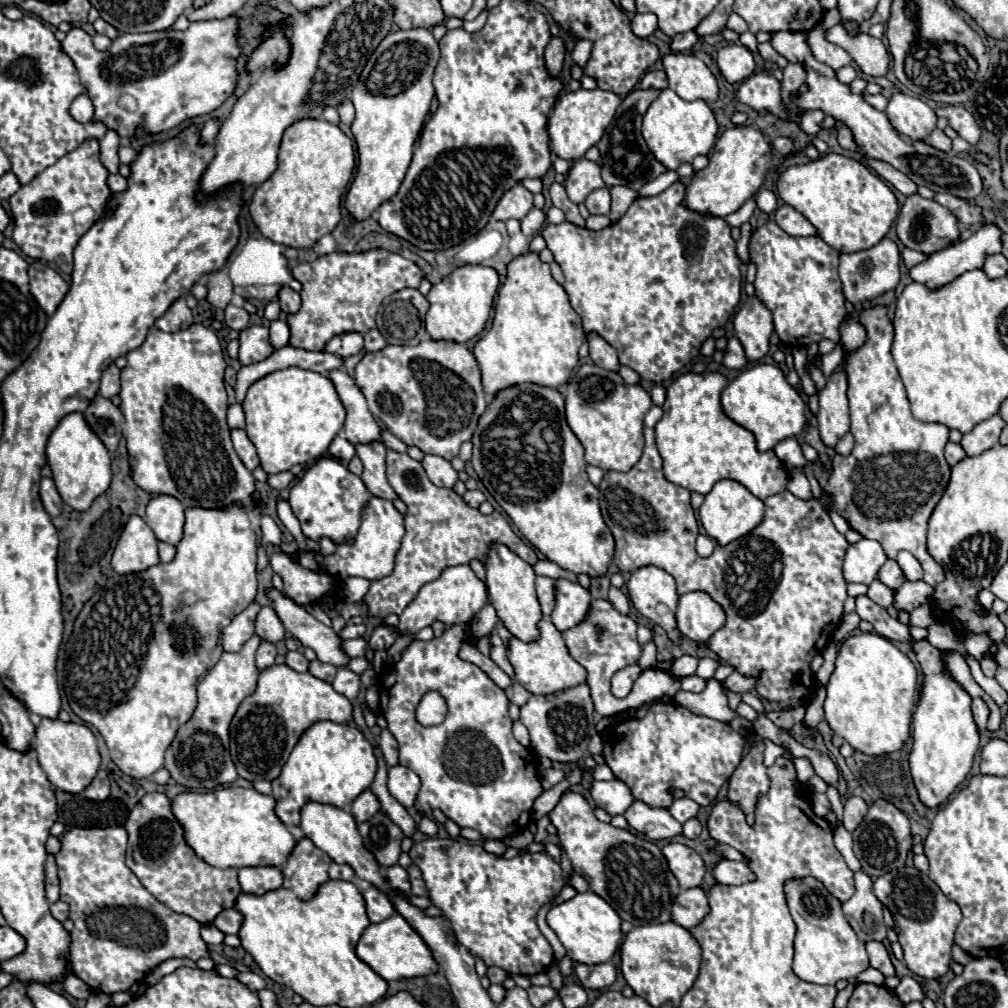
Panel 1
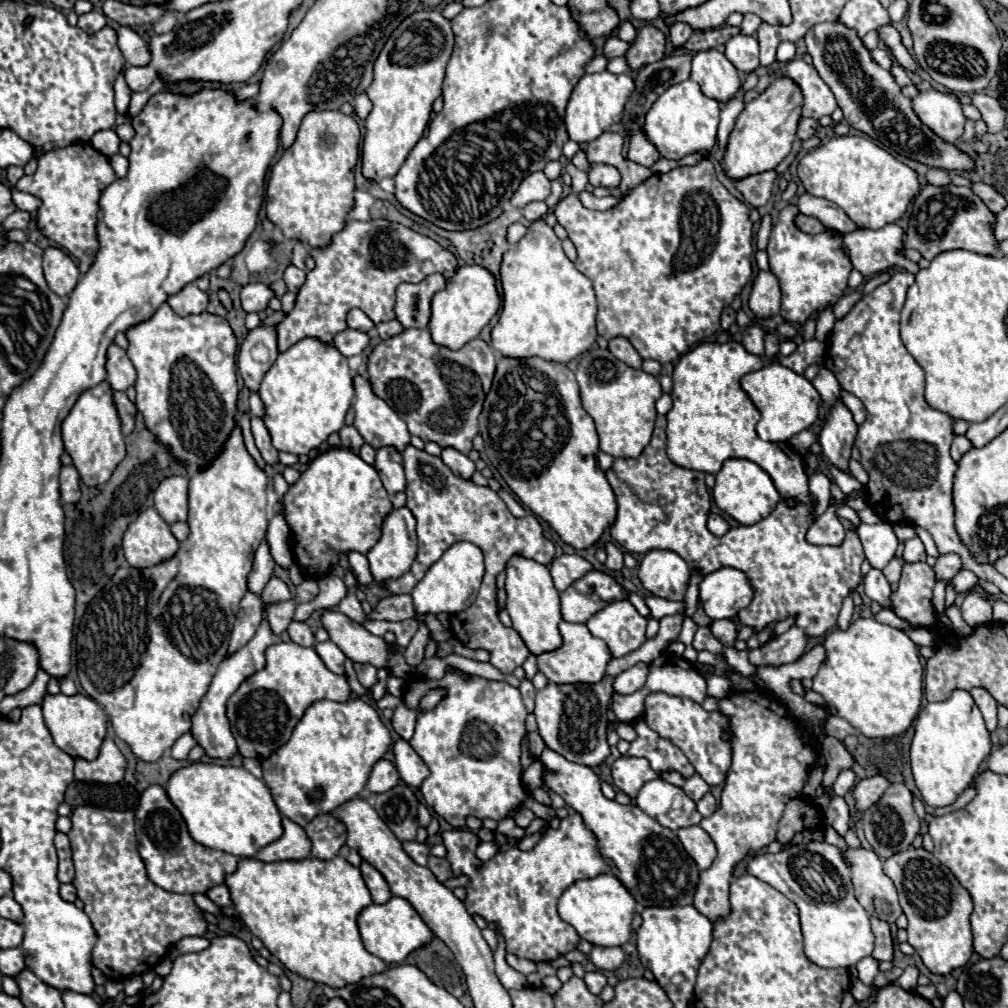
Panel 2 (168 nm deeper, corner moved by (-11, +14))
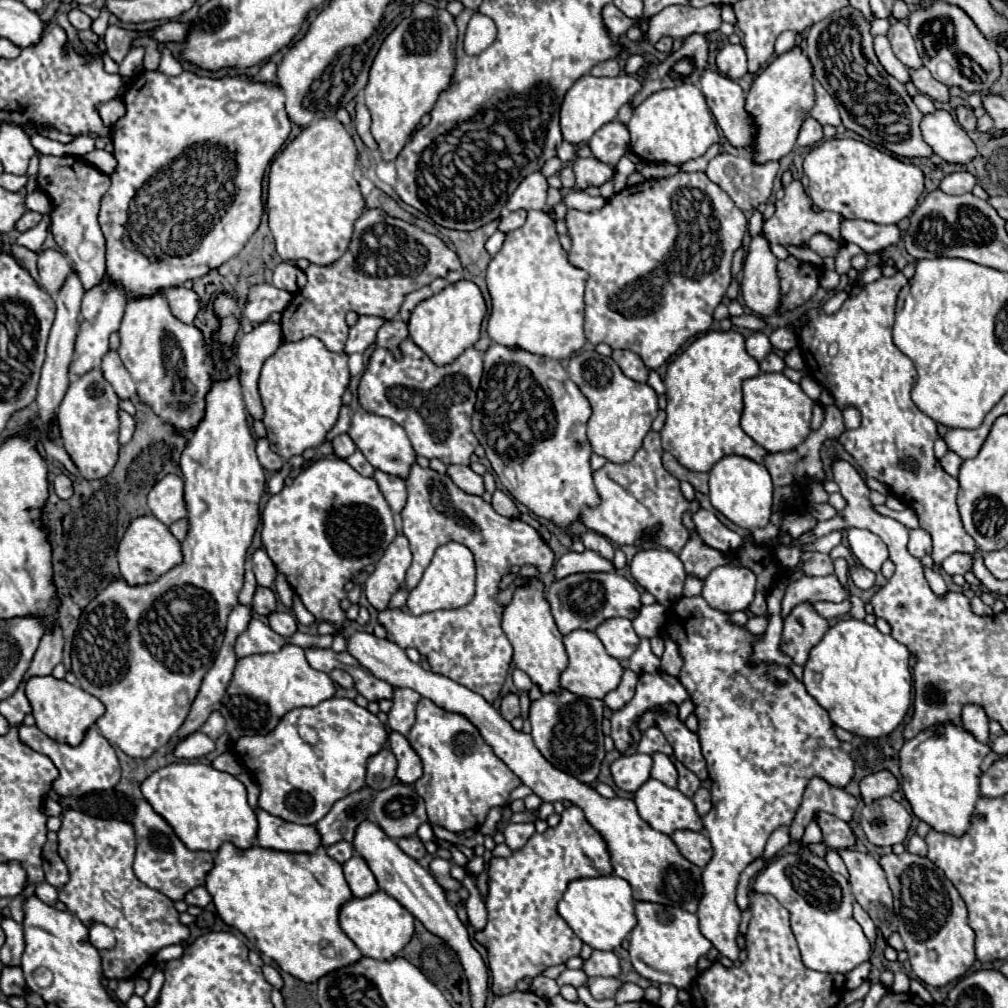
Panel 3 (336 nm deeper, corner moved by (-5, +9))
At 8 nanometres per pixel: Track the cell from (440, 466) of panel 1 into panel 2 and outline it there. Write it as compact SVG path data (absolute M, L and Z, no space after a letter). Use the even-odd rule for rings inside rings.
M445 448L441 458L453 470L453 474L457 474L457 476L461 476L465 480L471 480L471 476L475 474L475 464L465 454L455 452L453 448Z

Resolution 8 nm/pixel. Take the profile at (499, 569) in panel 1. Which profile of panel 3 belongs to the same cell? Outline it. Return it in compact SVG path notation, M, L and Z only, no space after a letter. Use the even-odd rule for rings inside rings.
M529 577L527 585L515 587L513 599L503 611L501 627L513 645L515 665L523 669L543 693L559 691L559 675L567 667L567 653L563 647L563 635L555 627L551 605L545 599L545 585L539 577Z

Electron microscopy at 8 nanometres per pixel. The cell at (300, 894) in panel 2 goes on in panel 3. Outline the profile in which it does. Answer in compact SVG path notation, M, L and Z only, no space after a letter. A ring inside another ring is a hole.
M225 843L215 855L215 867L209 871L205 887L213 895L219 917L229 927L237 927L259 953L271 957L285 973L305 983L317 983L325 973L355 965L363 957L339 925L339 909L353 899L353 893L343 877L343 867L323 849L317 849L315 853L283 853L261 847L243 851L233 843Z

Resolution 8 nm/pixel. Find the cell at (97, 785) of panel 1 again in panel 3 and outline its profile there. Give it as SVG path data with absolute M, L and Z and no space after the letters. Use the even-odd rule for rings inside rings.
M21 725L19 729L19 737L25 745L29 745L31 749L51 757L51 761L57 765L59 769L59 779L53 783L53 789L59 793L59 795L85 795L85 793L91 793L91 791L107 791L107 789L113 789L117 783L119 783L119 777L121 777L121 765L117 761L117 755L115 755L115 749L109 745L109 741L97 731L97 727L89 727L87 733L85 733L85 739L81 745L77 747L69 747L69 745L61 745L61 743L55 743L53 739L49 739L45 733L41 733L37 727L27 727L27 725Z

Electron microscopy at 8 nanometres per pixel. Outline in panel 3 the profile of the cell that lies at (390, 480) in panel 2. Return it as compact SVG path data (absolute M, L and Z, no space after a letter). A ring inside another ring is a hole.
M375 471L373 479L377 481L385 501L389 503L389 507L399 513L403 507L405 507L405 501L407 501L407 489L405 489L405 481L401 477L395 477L395 475L389 475L389 473L383 473L383 471Z

